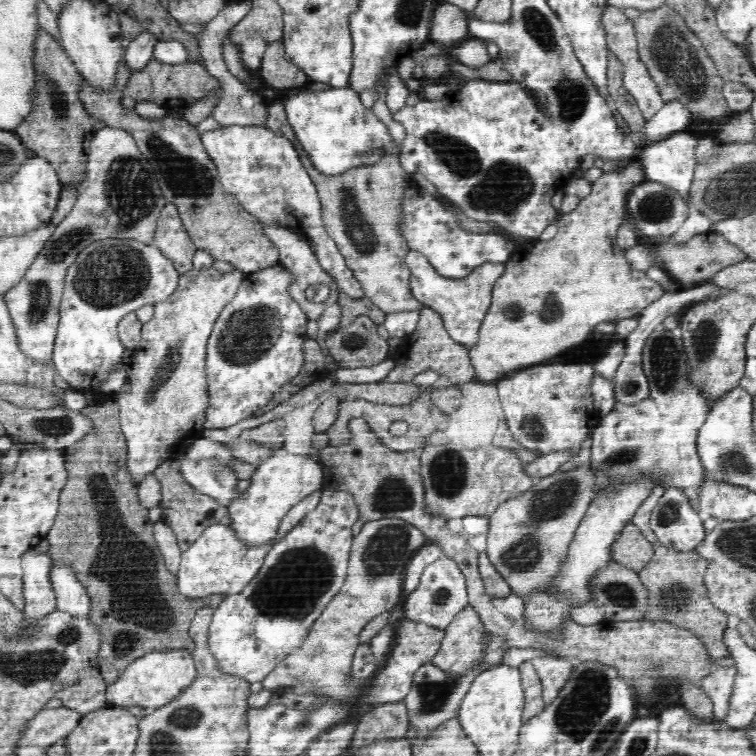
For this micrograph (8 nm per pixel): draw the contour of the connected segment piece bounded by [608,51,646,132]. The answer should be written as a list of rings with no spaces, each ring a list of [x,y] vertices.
[[[609,51],[608,57],[609,98],[615,104],[618,114],[625,120],[630,132],[640,132],[645,127],[646,119],[642,118],[635,98],[623,85],[623,67],[619,64],[618,58],[615,58],[612,51]]]

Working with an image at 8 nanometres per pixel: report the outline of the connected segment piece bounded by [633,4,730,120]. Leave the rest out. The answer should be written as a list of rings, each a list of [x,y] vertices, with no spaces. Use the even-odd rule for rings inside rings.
[[[664,4],[652,10],[641,11],[633,24],[641,61],[649,69],[665,102],[679,100],[693,118],[700,120],[716,120],[729,114],[730,110],[723,95],[725,81],[719,75],[717,66],[703,43],[690,31],[680,13]]]

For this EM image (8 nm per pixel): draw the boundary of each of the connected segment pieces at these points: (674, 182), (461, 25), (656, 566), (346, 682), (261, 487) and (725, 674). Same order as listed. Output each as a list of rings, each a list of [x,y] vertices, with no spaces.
[[[684,130],[674,132],[674,134],[670,134],[664,140],[648,142],[640,147],[637,151],[638,160],[643,165],[646,180],[666,185],[676,190],[682,197],[688,198],[698,164],[695,158],[695,145],[698,143],[698,140],[689,131]]]
[[[440,2],[432,18],[429,39],[448,49],[469,38],[469,21],[465,9],[451,2]]]
[[[654,487],[652,494],[638,508],[632,520],[641,529],[646,540],[654,545],[655,550],[652,560],[639,572],[642,584],[648,589],[648,608],[644,619],[669,621],[670,624],[689,629],[690,632],[696,633],[704,641],[714,660],[730,658],[732,656],[730,648],[726,646],[724,641],[729,617],[710,602],[704,582],[704,574],[706,574],[709,561],[700,556],[695,550],[677,551],[660,544],[650,528],[652,512],[658,505],[664,491],[665,487]]]
[[[384,518],[364,523],[351,540],[351,550],[344,584],[311,625],[300,648],[284,658],[264,678],[268,692],[290,691],[297,695],[330,696],[337,701],[351,702],[369,683],[350,681],[352,660],[361,644],[359,632],[378,615],[393,610],[402,596],[403,573],[411,556],[428,542],[420,529],[396,518]]]
[[[280,448],[255,468],[249,487],[235,497],[230,507],[226,507],[230,519],[228,523],[248,546],[268,544],[275,538],[278,524],[296,504],[304,500],[308,494],[326,487],[324,475],[320,461],[294,455]]]
[[[726,665],[722,668],[715,668],[700,681],[701,689],[712,701],[714,719],[726,721],[731,689],[734,688],[736,674],[735,665]]]

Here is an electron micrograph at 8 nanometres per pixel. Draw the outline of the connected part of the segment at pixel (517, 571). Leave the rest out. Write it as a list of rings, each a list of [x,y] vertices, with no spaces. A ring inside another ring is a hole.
[[[578,467],[569,471],[540,477],[526,492],[511,500],[504,501],[489,517],[489,531],[487,534],[487,555],[491,565],[504,577],[511,592],[519,594],[525,601],[534,589],[545,587],[557,573],[559,564],[563,561],[580,521],[586,515],[587,509],[594,500],[595,488],[602,484],[597,477],[597,469],[592,467]]]

